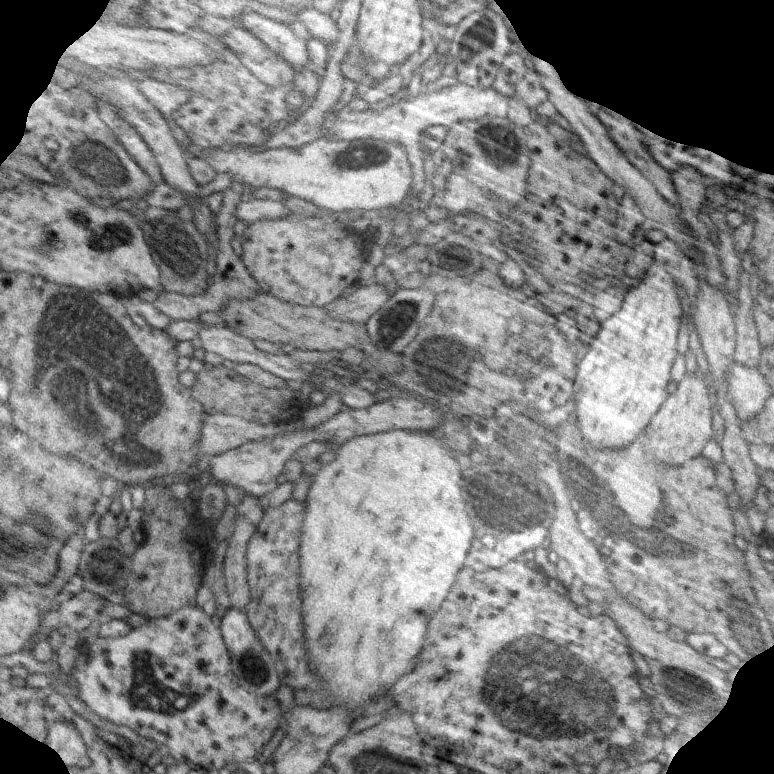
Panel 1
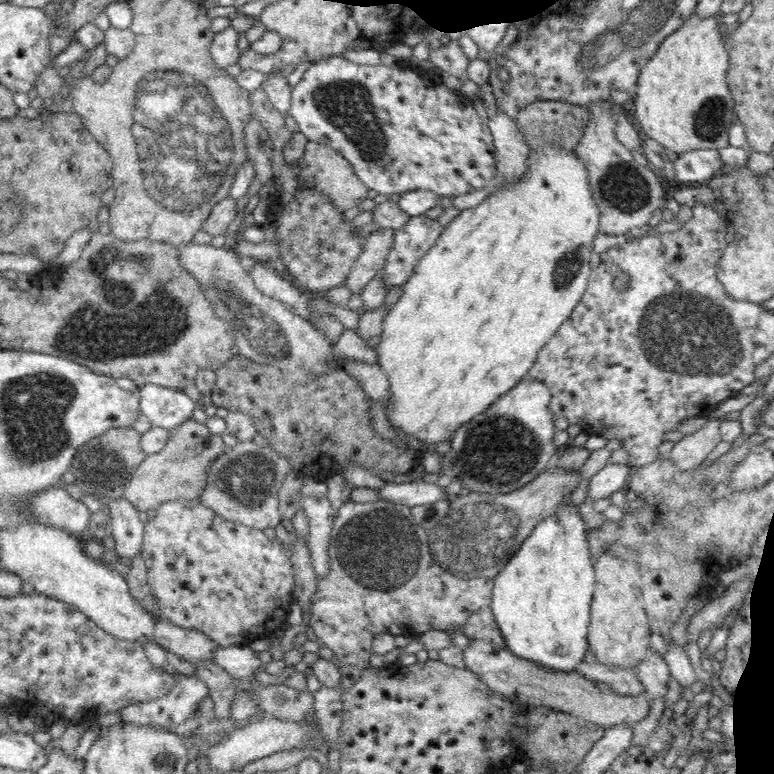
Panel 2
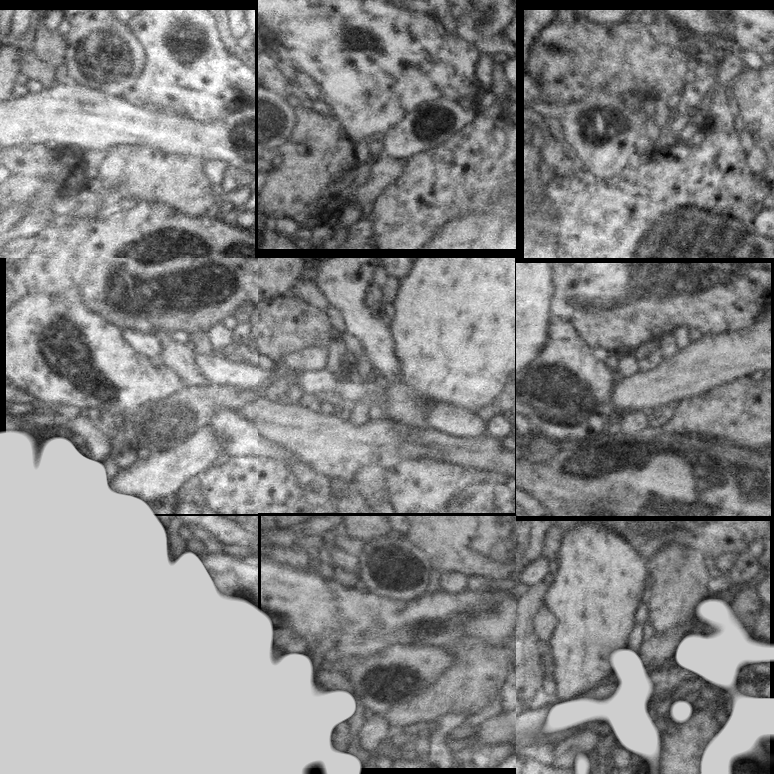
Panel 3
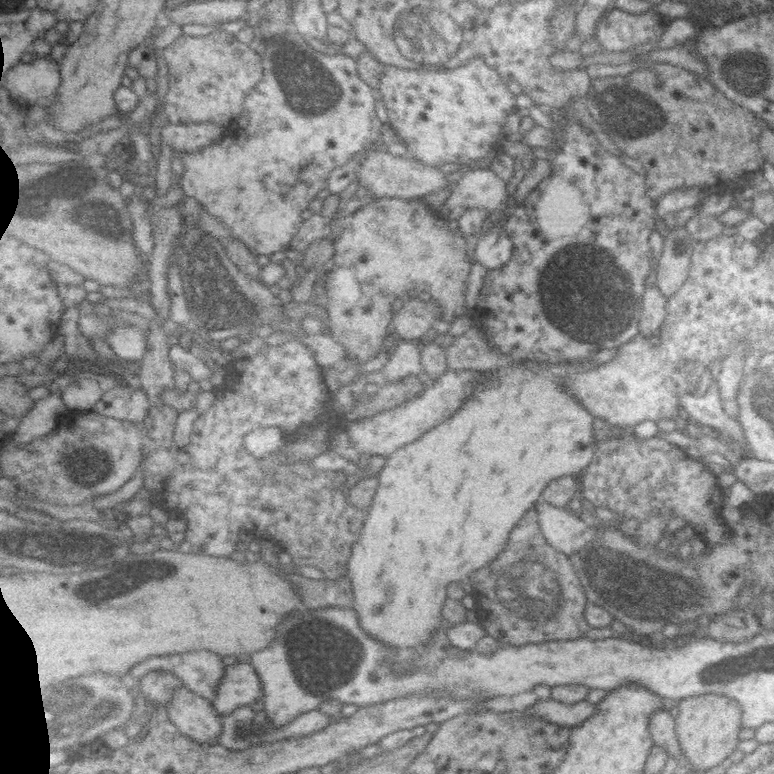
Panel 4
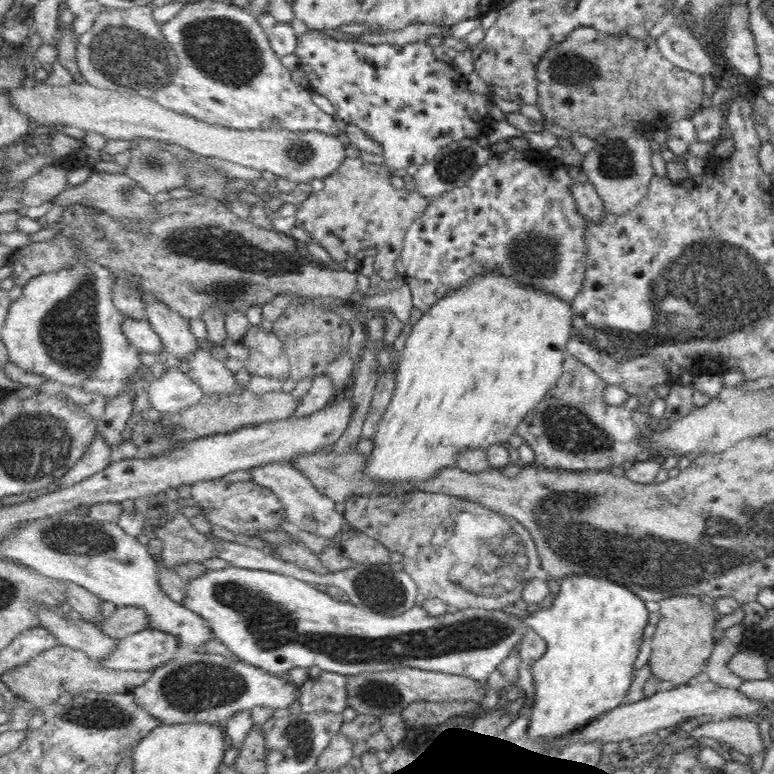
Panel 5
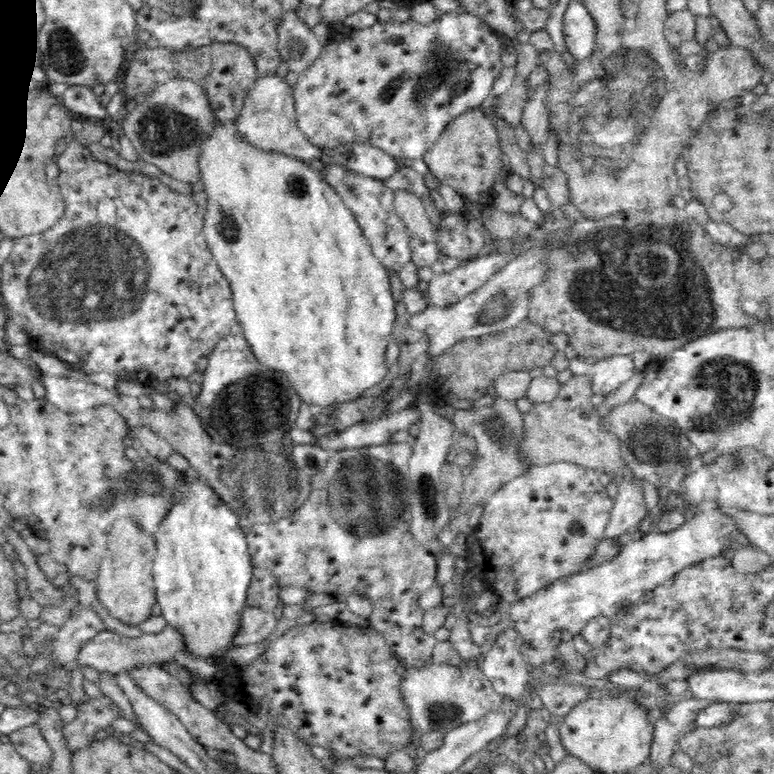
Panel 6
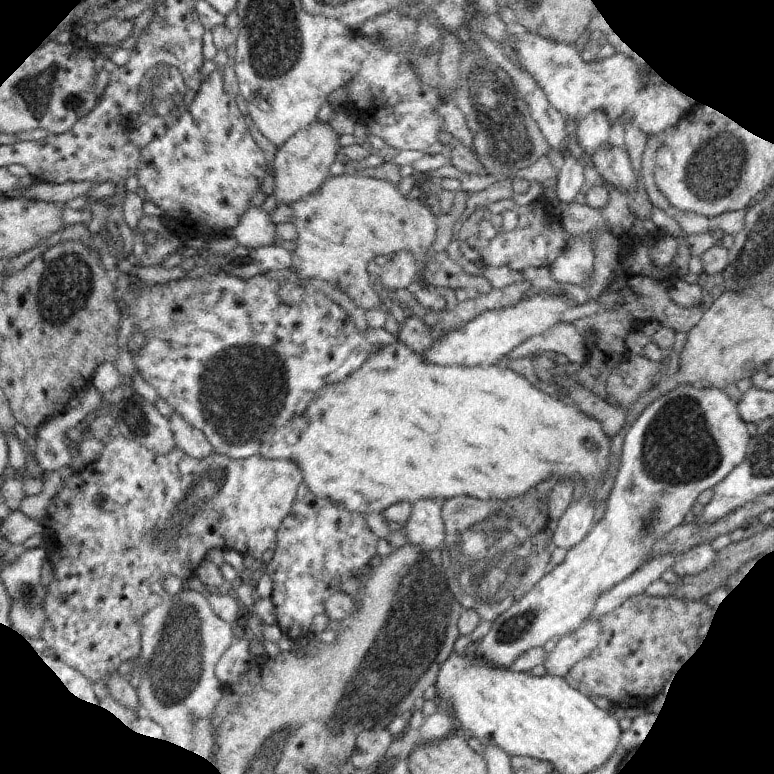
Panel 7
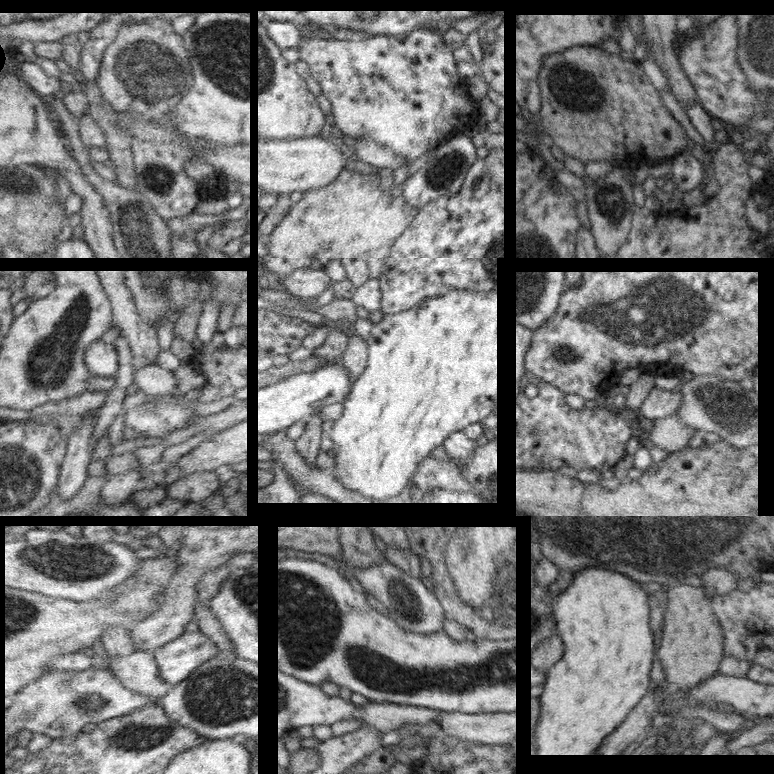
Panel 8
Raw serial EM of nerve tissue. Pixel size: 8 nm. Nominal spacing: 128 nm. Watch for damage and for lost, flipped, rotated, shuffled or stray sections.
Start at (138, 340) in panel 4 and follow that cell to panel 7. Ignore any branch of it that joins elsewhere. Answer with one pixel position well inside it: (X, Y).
(593, 132)

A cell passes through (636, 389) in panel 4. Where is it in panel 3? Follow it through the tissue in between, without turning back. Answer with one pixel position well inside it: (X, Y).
(667, 248)

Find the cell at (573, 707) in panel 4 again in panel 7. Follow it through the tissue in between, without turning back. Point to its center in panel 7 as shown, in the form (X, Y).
(569, 650)

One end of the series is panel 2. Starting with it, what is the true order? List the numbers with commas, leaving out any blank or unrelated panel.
2, 6, 1, 3, 5, 8, 7, 4

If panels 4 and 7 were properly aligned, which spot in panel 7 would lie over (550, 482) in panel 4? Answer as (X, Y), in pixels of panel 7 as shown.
(398, 500)

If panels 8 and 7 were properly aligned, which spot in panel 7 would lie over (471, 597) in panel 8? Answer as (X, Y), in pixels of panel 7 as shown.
(524, 552)

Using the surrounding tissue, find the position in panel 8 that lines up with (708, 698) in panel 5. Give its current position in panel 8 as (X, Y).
(722, 688)

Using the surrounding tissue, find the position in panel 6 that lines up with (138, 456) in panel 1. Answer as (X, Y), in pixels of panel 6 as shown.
(554, 250)

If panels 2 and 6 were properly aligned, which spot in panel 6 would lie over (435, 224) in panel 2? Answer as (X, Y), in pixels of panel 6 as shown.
(353, 182)

